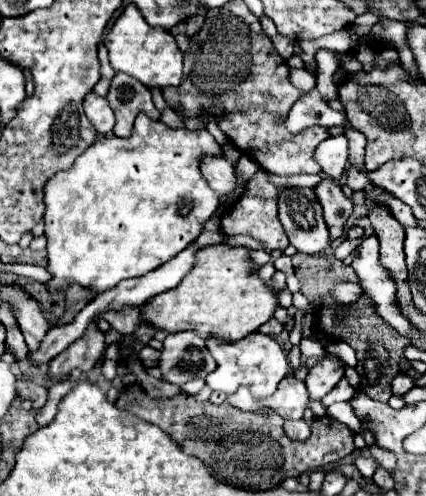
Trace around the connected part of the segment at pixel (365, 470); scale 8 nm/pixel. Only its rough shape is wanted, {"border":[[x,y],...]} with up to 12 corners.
{"border":[[356,458],[356,468],[364,478],[372,478],[378,462],[372,458]]}

